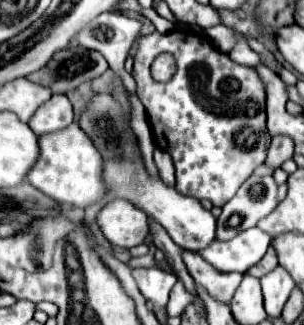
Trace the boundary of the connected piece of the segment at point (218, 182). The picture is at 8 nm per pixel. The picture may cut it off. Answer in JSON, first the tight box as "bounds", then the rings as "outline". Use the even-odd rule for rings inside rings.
{"bounds":[133,29,269,207],"outline":[[[173,29],[169,33],[149,33],[141,35],[137,39],[137,53],[135,53],[135,67],[133,77],[137,81],[137,97],[147,109],[153,141],[163,143],[165,139],[165,151],[171,155],[175,165],[175,175],[179,185],[179,193],[197,197],[197,199],[209,199],[213,205],[223,207],[239,189],[239,175],[241,175],[241,163],[265,163],[267,147],[269,147],[269,133],[267,133],[267,111],[265,111],[265,85],[255,71],[255,67],[245,67],[229,59],[227,53],[213,47],[213,43],[195,33],[195,31],[181,31]],[[169,53],[175,57],[177,69],[175,75],[167,83],[159,83],[151,77],[151,63],[157,55]]]}

